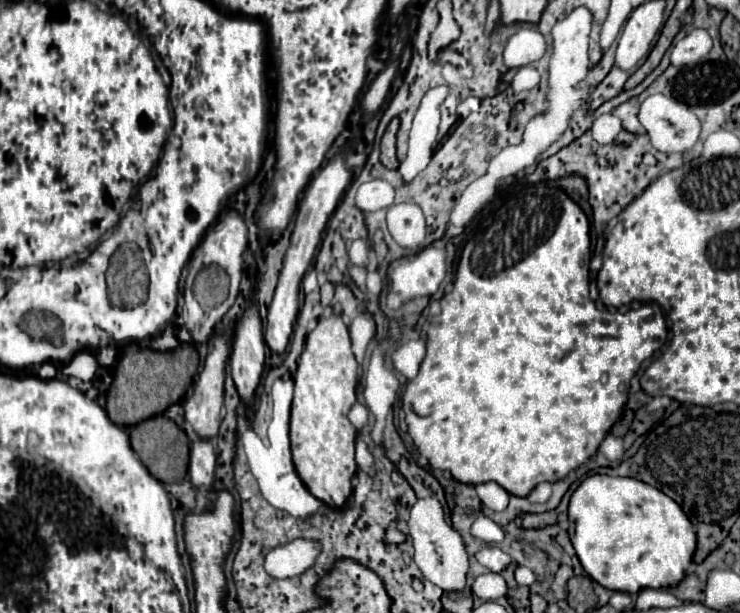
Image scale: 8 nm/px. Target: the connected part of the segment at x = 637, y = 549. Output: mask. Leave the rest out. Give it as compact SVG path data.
M593 474L585 478L571 494L569 520L573 524L571 542L583 570L603 588L617 592L635 594L641 588L661 588L679 584L685 576L685 568L691 564L697 546L695 530L679 508L679 504L657 488L635 478L617 478L607 474Z

